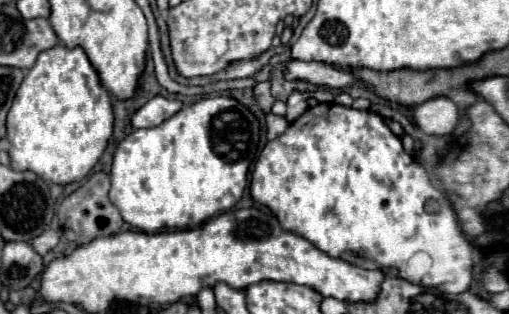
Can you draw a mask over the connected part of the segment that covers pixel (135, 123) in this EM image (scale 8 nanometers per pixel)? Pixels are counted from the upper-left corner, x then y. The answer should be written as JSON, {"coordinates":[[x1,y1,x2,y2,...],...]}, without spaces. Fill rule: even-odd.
{"coordinates":[[152,97,146,105,142,105,130,119,130,125,134,129,150,129,158,127,162,121,172,117,176,111,180,111,182,103,172,101,166,97]]}

